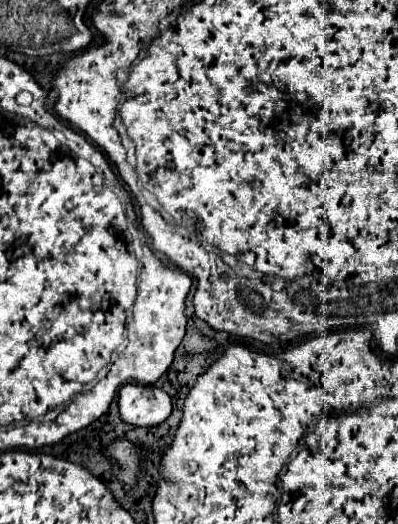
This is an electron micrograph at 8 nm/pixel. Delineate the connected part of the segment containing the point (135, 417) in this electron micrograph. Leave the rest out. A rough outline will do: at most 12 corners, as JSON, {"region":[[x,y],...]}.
{"region":[[132,382],[122,386],[120,418],[158,426],[172,412],[164,390]]}

